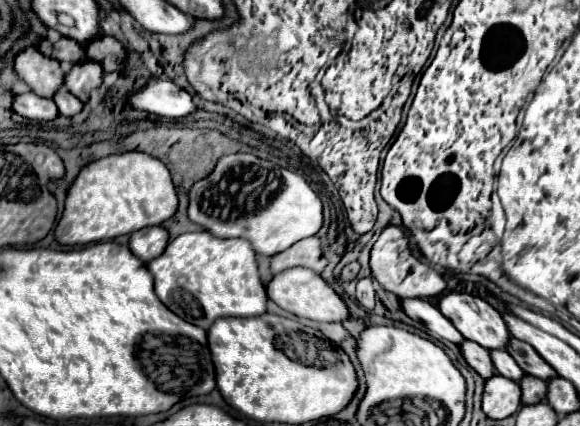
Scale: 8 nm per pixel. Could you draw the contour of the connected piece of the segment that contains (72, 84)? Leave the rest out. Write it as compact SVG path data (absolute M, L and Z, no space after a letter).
M91 60L75 62L71 70L65 76L65 88L75 94L79 100L87 102L91 96L91 90L101 84L103 78L103 68Z

